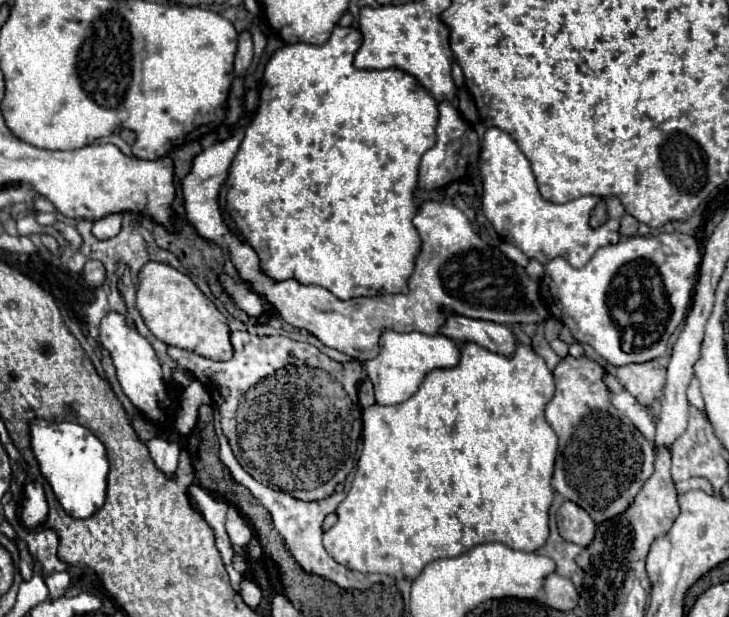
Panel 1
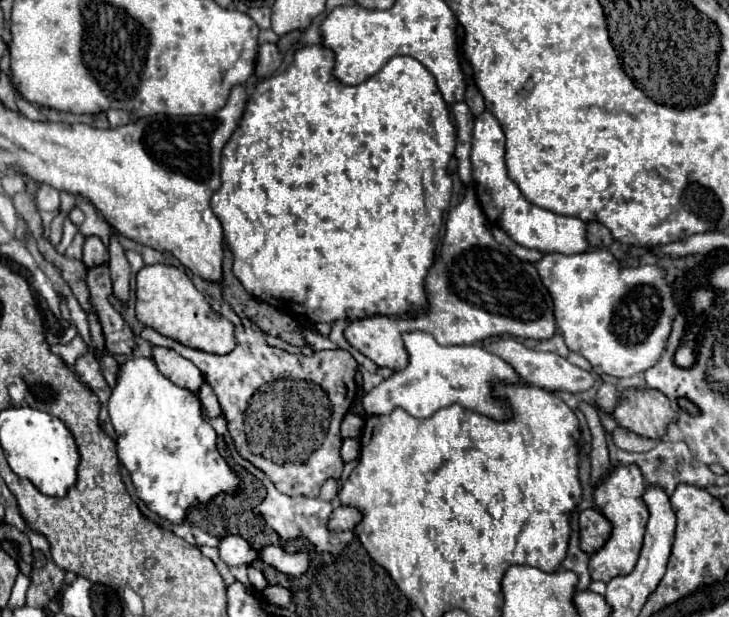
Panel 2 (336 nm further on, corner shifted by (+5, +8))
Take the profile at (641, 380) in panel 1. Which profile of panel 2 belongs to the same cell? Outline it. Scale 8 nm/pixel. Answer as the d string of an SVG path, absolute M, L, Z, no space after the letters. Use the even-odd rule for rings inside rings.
M625 390L613 412L617 426L653 440L661 440L667 426L677 420L675 410L659 390Z

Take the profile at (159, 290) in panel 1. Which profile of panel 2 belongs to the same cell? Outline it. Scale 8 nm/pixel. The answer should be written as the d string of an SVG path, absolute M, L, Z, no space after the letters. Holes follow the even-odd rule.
M153 264L145 266L145 272L137 274L137 300L145 302L135 302L137 310L137 320L159 334L173 338L189 348L211 352L211 354L229 354L235 348L235 338L233 338L233 324L217 314L203 294L193 286L191 278L177 270L175 266L167 264Z

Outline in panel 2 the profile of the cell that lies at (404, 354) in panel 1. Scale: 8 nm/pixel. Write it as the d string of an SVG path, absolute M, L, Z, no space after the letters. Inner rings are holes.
M427 332L403 334L405 350L409 352L409 366L401 372L393 372L391 378L375 386L365 398L363 408L367 414L389 414L393 408L403 408L415 418L429 418L437 410L461 404L467 410L489 416L493 420L509 420L511 410L505 398L495 396L495 386L501 384L519 384L521 378L511 364L507 364L497 354L485 350L483 346L441 346Z

